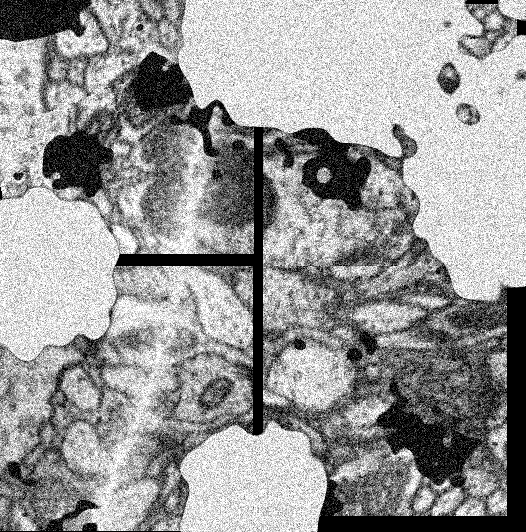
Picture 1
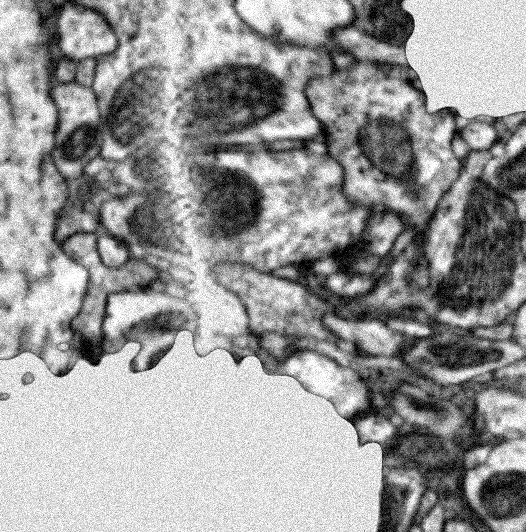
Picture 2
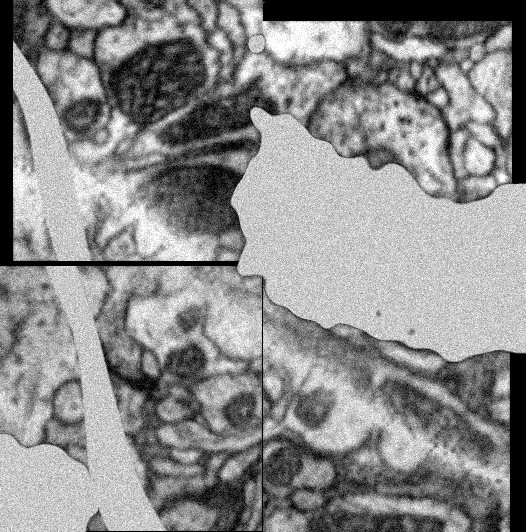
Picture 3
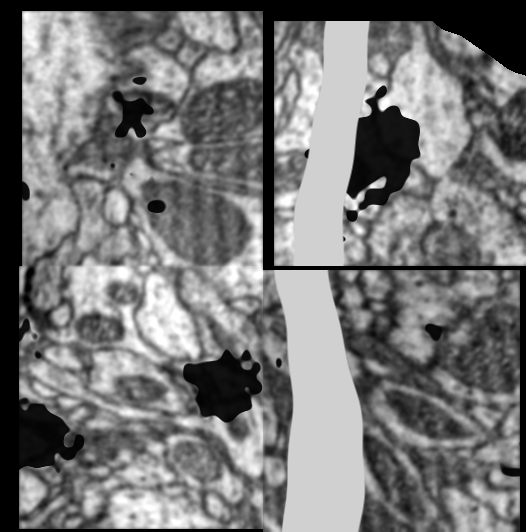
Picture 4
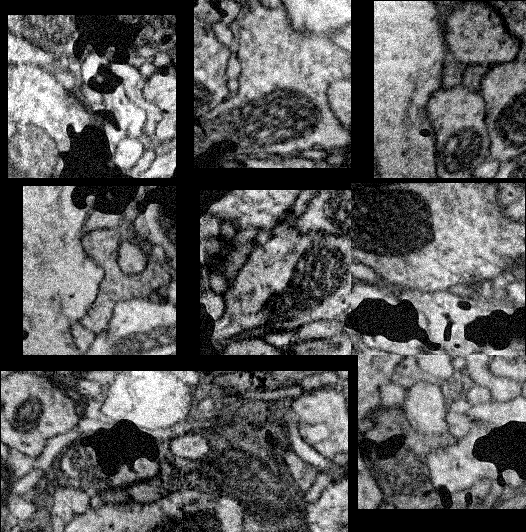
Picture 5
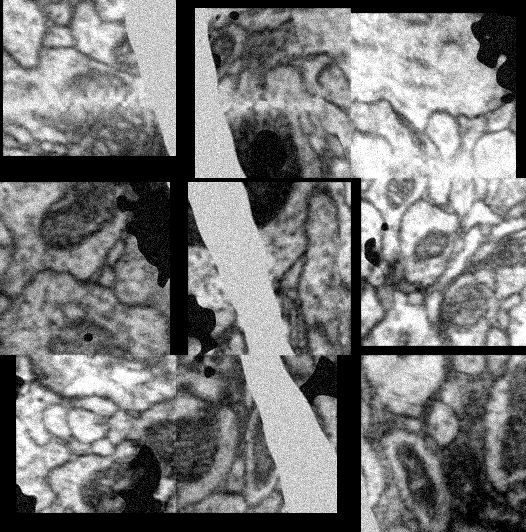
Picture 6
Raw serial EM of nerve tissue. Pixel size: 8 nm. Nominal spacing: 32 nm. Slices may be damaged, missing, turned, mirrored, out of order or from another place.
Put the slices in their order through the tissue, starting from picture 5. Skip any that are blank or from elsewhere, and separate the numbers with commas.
5, 1, 2, 6, 4, 3

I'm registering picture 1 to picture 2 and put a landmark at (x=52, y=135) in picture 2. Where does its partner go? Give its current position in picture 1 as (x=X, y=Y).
(x=73, y=122)

